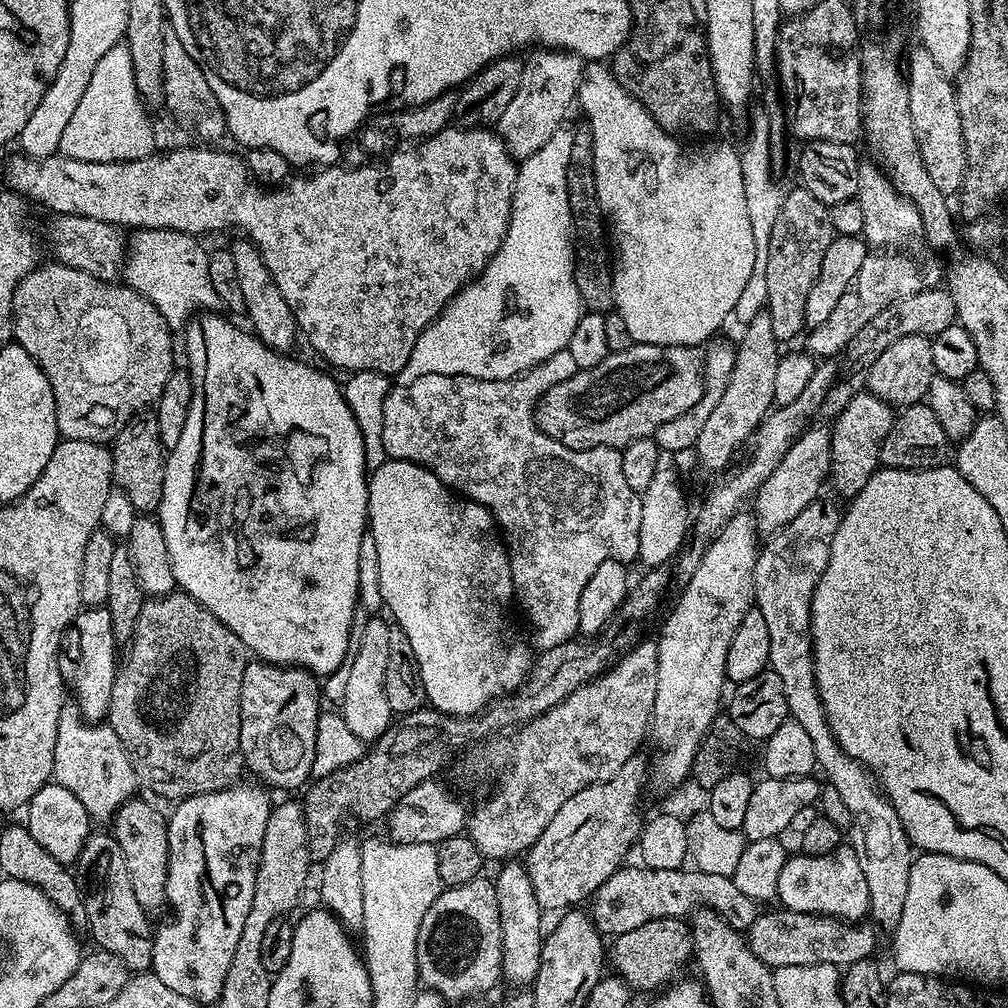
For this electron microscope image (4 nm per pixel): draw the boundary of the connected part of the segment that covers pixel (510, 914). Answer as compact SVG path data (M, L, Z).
M504 862L499 865L500 873L494 876L496 893L498 894L498 918L502 922L502 962L500 974L505 981L516 984L512 986L528 986L536 979L538 962L540 961L540 948L544 944L545 933L540 932L540 915L542 909L538 898L534 898L534 886L530 882L527 867L520 862Z

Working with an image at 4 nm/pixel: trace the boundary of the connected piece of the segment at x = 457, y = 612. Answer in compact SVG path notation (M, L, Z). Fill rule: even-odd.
M388 458L384 464L371 469L368 478L368 522L378 546L378 570L380 571L381 598L383 607L393 616L395 627L403 630L406 638L410 638L410 647L414 650L414 658L420 667L420 677L424 687L424 695L431 707L445 712L447 716L474 716L483 712L497 697L506 696L516 691L528 677L528 669L534 663L534 652L524 644L508 644L508 620L504 615L508 607L513 607L512 571L508 560L508 550L502 539L502 533L489 508L467 506L460 508L461 501L430 470L409 460Z

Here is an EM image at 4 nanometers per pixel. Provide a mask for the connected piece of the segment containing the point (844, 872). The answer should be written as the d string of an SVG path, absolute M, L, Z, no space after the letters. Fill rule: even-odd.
M841 846L828 854L789 855L782 866L778 900L790 912L815 912L817 916L835 916L845 922L860 922L869 915L868 891L858 854L851 846Z

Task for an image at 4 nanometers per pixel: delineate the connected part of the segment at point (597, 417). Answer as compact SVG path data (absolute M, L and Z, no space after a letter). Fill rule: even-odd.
M634 342L626 350L609 352L605 360L598 362L598 366L581 368L553 388L543 389L534 415L537 426L567 448L579 452L591 448L623 450L631 440L655 437L658 426L686 414L686 410L690 410L702 398L703 389L704 353L699 347Z

